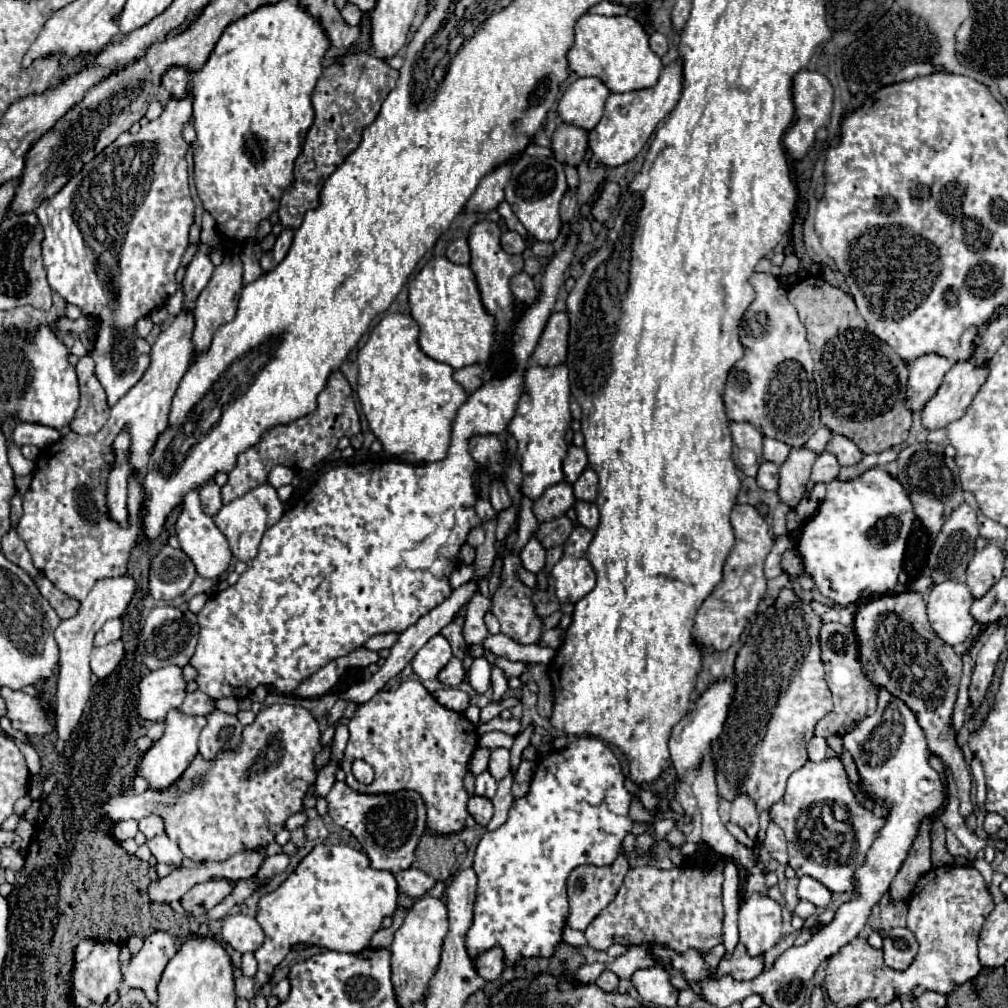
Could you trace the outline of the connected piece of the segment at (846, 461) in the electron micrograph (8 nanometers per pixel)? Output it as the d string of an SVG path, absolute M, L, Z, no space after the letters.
M832 434L832 438L826 444L826 450L836 454L842 466L854 466L862 460L862 452L858 450L858 446L854 446L854 442L850 442L850 438L842 434Z

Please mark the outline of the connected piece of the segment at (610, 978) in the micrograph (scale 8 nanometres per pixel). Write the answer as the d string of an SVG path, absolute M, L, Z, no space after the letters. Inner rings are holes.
M602 972L602 976L598 978L598 986L604 992L614 992L618 988L618 976L616 974L610 974L610 972Z

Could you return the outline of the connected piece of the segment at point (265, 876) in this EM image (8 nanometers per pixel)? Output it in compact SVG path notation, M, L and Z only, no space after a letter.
M276 854L274 858L266 858L266 866L262 866L262 870L256 874L256 878L260 880L260 884L266 884L272 876L276 876L278 872L282 872L290 862L288 854Z

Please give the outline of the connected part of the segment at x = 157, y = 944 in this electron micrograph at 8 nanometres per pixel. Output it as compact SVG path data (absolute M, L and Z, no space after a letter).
M154 932L144 940L142 950L132 958L128 968L122 972L124 984L128 988L138 988L146 994L146 998L156 1004L158 994L156 986L160 982L160 976L166 968L166 964L174 958L176 946L174 938L166 932Z

